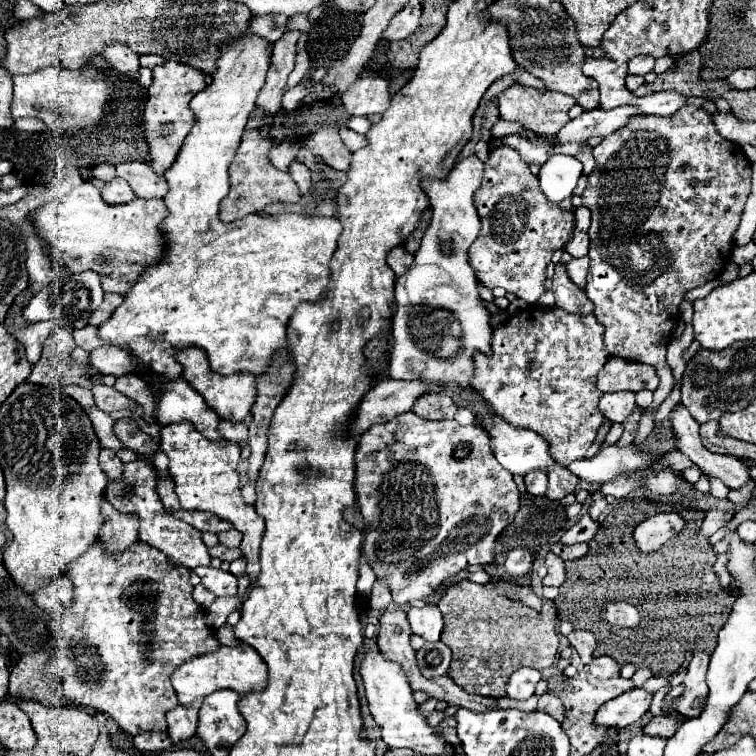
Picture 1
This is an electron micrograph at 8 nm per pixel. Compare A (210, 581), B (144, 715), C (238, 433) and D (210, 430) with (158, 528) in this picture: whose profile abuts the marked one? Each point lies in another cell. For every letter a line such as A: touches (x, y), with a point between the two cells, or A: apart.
A: touches (201, 565)
B: touches (165, 555)
C: apart
D: apart

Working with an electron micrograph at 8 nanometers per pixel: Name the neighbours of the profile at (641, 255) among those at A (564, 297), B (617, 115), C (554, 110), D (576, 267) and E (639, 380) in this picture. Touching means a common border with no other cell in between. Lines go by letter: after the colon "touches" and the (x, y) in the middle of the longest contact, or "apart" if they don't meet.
A: touches (589, 300)
B: touches (622, 127)
C: apart
D: touches (588, 271)
E: touches (643, 363)

